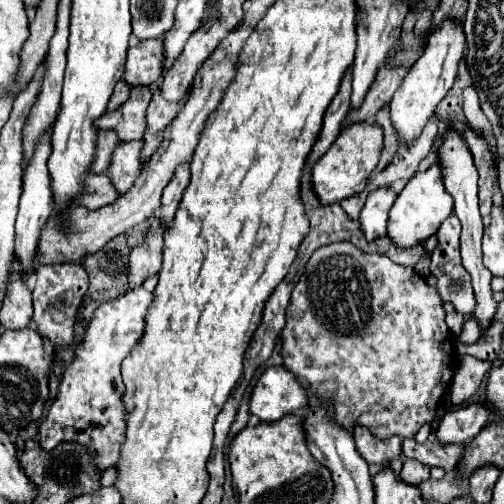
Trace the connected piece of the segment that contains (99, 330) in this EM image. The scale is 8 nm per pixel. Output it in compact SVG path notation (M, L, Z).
M144 287L126 291L126 295L102 303L84 335L84 341L76 349L72 365L66 369L58 389L58 397L50 407L46 421L40 425L38 441L44 449L54 449L62 441L76 441L96 453L100 469L114 467L124 445L126 413L124 413L124 383L120 365L128 353L138 345L144 325L146 311L152 305L152 291Z

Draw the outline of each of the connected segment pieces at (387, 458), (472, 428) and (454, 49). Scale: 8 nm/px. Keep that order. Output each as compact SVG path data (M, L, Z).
M356 427L354 441L356 441L358 453L370 465L388 465L390 461L394 461L402 455L402 439L400 437L380 441L366 427Z
M482 401L448 411L436 427L436 441L440 445L468 443L480 433L480 429L488 423L488 419L490 411Z
M450 17L448 21L444 21L444 25L440 25L440 29L436 29L436 33L432 33L432 37L428 37L424 55L408 71L400 89L394 93L390 101L390 117L400 141L412 143L414 139L418 139L424 125L434 115L436 105L446 97L448 89L454 85L458 65L464 59L464 53L466 53L466 35L462 31L462 21L452 21Z

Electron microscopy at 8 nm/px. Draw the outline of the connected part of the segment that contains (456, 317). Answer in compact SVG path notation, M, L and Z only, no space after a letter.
M448 313L446 315L446 325L448 325L448 329L458 337L460 335L460 331L462 331L462 323L464 323L464 315L462 313Z

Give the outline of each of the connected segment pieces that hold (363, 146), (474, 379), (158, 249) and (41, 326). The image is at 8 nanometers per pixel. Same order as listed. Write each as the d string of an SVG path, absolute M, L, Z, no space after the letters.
M352 123L342 129L332 147L312 167L312 185L324 205L338 203L354 193L360 193L366 187L370 173L378 165L378 157L384 145L382 137L384 133L380 133L380 125L376 123Z
M462 355L454 381L452 381L452 387L450 387L452 405L460 405L466 399L470 399L478 391L484 375L488 371L490 371L490 361L480 361L472 355Z
M160 219L152 223L152 229L148 229L148 237L132 249L130 253L130 287L138 287L144 277L158 273L162 265L162 245L164 245L164 225Z
M44 265L36 273L36 287L32 291L32 303L34 303L34 321L38 325L38 333L52 341L58 349L66 351L76 345L76 335L74 335L74 325L78 317L78 309L82 305L82 299L88 291L88 273L84 265Z

